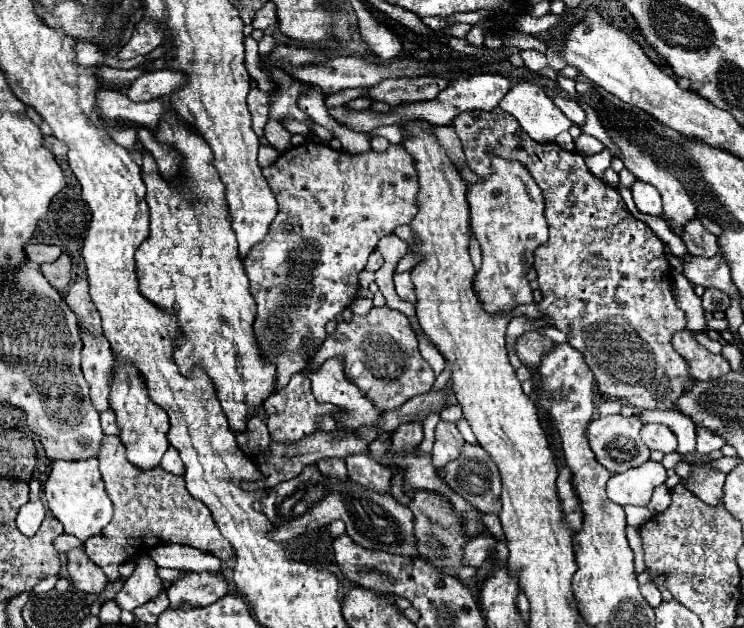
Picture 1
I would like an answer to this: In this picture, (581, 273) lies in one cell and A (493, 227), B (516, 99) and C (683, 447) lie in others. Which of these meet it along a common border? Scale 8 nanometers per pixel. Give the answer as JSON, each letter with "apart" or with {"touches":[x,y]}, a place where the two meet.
{"A":{"touches":[535,183]},"B":{"touches":[523,129]},"C":{"touches":[656,408]}}

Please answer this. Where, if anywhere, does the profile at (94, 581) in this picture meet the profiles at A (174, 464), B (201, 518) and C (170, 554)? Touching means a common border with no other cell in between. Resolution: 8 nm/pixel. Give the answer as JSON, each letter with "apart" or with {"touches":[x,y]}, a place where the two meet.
{"A":"apart","B":{"touches":[96,564]},"C":"apart"}

